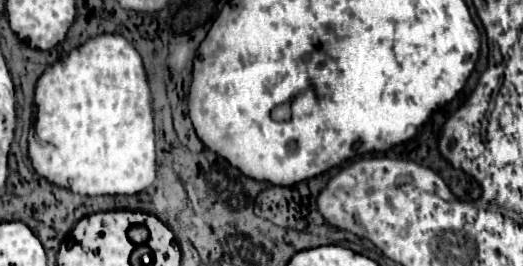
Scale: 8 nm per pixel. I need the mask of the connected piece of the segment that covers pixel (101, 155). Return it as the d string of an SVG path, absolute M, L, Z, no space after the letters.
M97 35L87 39L83 45L75 47L65 59L53 63L39 79L35 85L35 107L37 107L37 115L35 115L35 127L29 131L29 159L33 169L45 177L47 181L71 189L71 193L79 193L79 195L87 195L87 197L97 197L97 195L135 195L139 191L143 191L145 187L149 187L155 181L155 133L153 133L153 109L151 109L151 93L149 93L149 85L147 85L147 75L143 69L143 61L141 55L137 53L137 49L121 35Z

